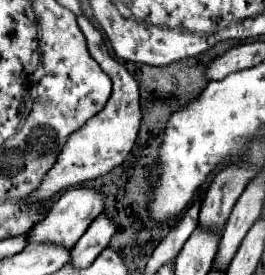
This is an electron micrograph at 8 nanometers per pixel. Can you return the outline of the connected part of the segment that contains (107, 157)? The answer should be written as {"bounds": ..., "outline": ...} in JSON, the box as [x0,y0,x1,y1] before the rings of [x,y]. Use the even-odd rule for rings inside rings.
{"bounds":[24,16,142,202],"outline":[[[78,16],[78,26],[88,40],[88,50],[90,50],[92,58],[100,64],[100,68],[112,80],[112,96],[100,114],[96,114],[92,120],[88,120],[88,124],[84,128],[80,128],[78,132],[74,132],[68,138],[68,144],[64,146],[52,172],[48,176],[44,176],[44,182],[38,186],[36,192],[32,192],[28,198],[24,198],[28,202],[50,200],[54,194],[68,188],[70,184],[82,184],[82,182],[94,180],[102,174],[108,174],[112,168],[120,166],[126,160],[128,152],[132,150],[132,146],[136,142],[138,130],[140,130],[142,110],[140,110],[138,82],[130,76],[130,72],[124,68],[124,64],[120,64],[116,58],[110,56],[110,52],[104,44],[102,32],[98,28],[94,28],[86,16]]]}

